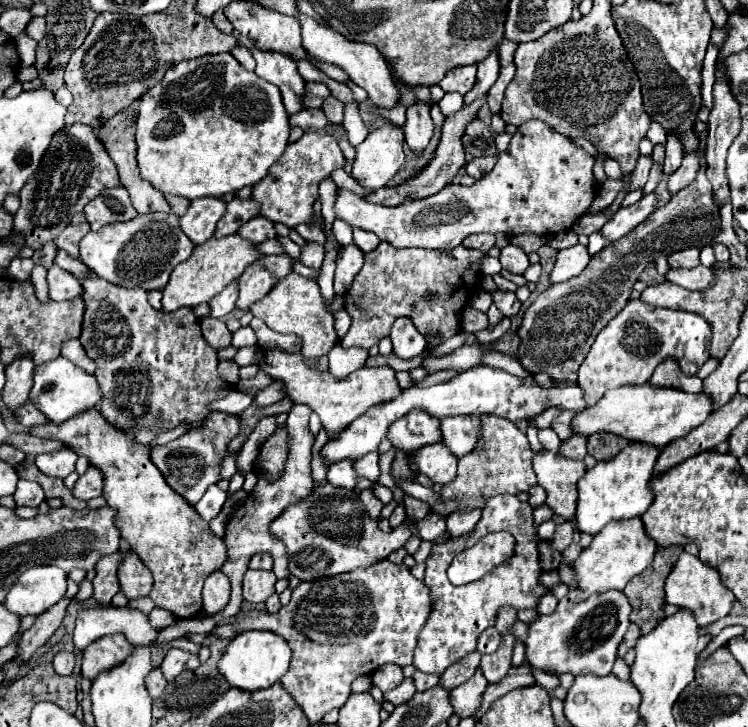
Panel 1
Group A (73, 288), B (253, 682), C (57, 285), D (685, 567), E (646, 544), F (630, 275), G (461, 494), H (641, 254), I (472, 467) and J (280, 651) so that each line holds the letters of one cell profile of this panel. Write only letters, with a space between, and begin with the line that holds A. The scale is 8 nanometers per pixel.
A C
B J
D
E
F H
G I

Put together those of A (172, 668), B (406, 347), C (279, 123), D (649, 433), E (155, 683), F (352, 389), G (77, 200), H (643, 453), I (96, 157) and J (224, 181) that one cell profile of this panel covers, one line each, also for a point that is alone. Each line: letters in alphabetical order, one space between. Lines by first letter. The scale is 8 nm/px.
A
B
C J
D
E
F
G I
H

